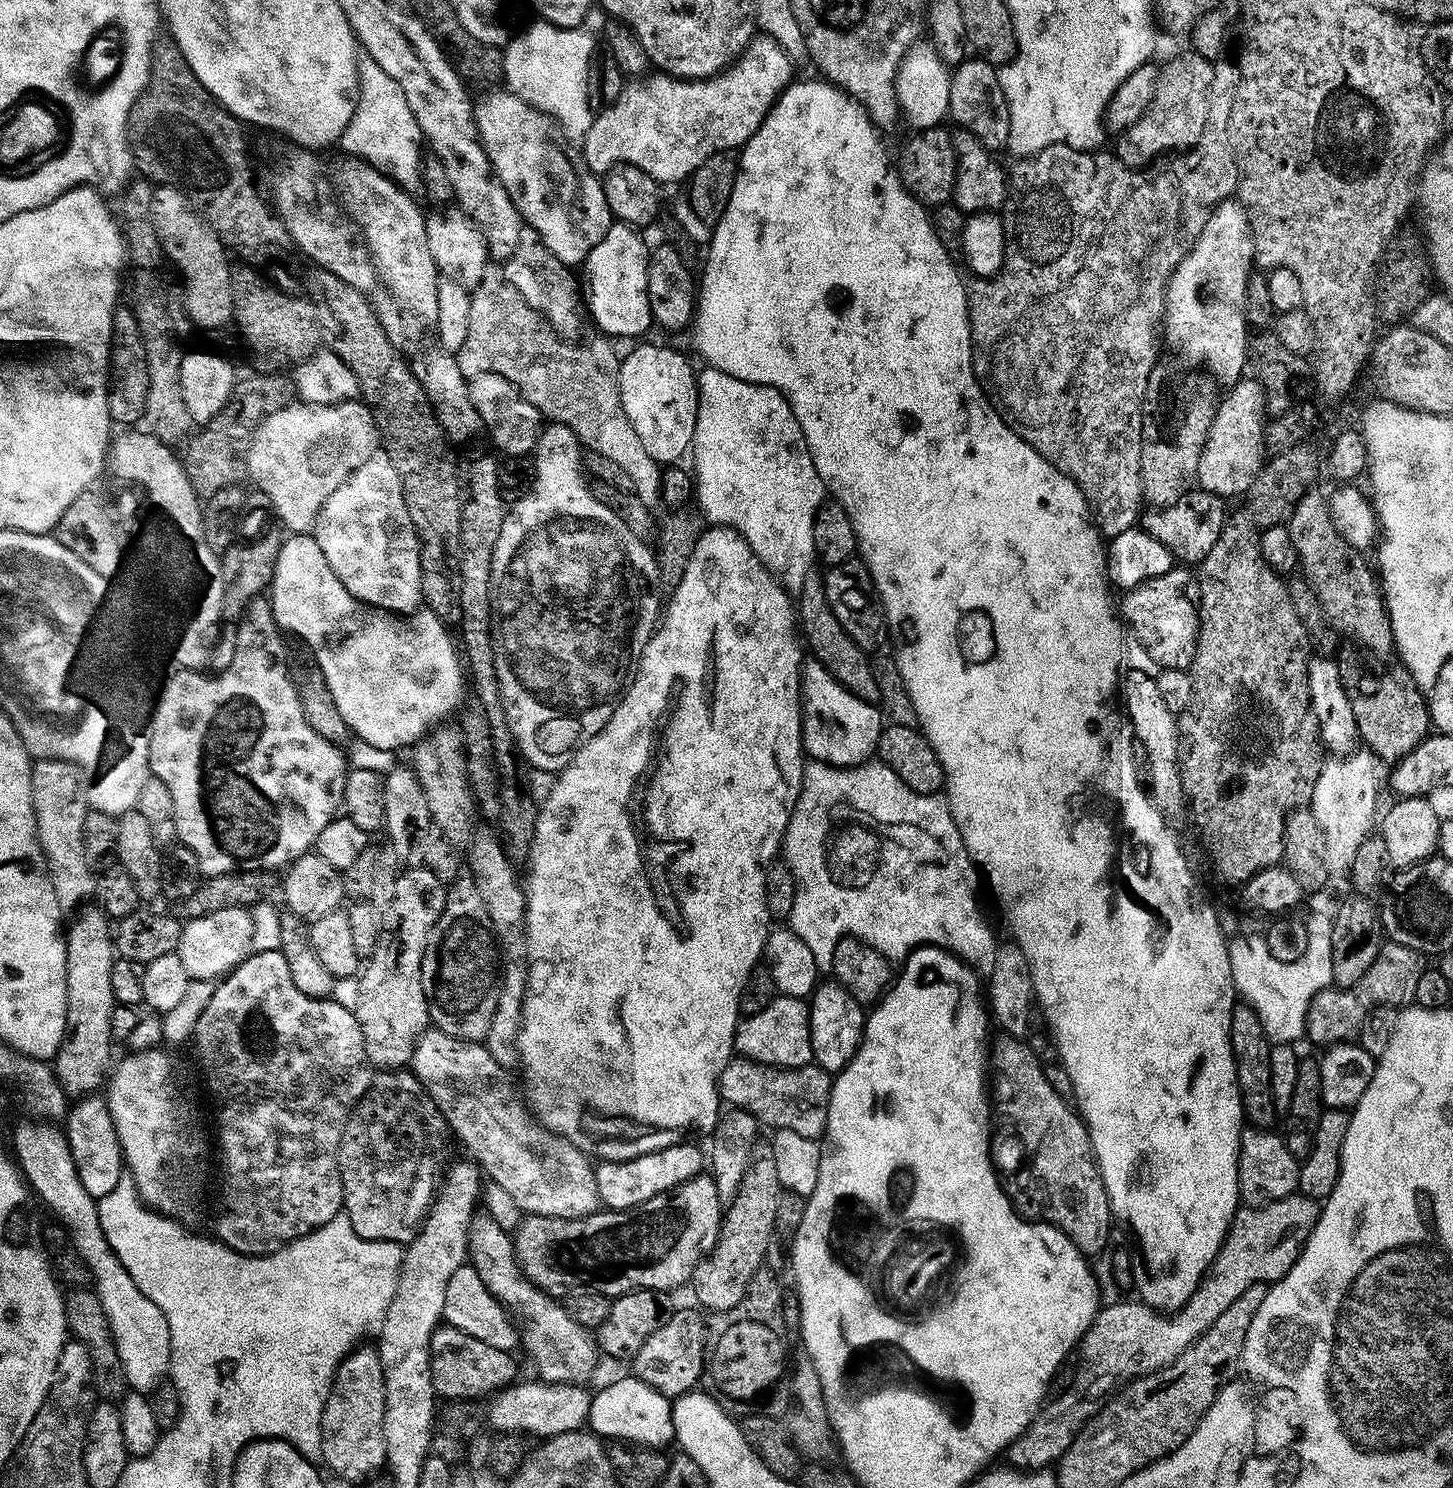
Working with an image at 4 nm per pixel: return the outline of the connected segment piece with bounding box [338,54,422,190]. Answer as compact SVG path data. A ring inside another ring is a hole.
M366 54L359 57L356 73L360 83L356 112L340 135L339 147L344 147L352 155L349 157L359 158L383 172L401 188L412 190L415 184L421 183L422 137L414 114L410 114L406 94L402 94L402 86L398 86L398 82L394 82L394 78L390 78L390 74Z

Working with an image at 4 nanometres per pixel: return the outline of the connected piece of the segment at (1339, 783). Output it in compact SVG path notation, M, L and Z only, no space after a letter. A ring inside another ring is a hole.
M1359 751L1333 755L1336 756L1333 760L1325 759L1320 765L1320 777L1312 791L1310 811L1326 837L1326 862L1333 877L1347 877L1351 873L1358 848L1370 836L1378 820L1376 795L1380 792L1382 764L1373 752Z

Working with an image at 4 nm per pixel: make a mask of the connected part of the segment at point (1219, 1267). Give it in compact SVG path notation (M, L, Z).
M1299 1194L1287 1196L1278 1202L1270 1202L1261 1208L1241 1207L1228 1229L1227 1236L1224 1237L1224 1244L1212 1264L1210 1274L1205 1275L1187 1304L1171 1318L1135 1299L1132 1301L1124 1298L1117 1304L1103 1305L1093 1318L1092 1325L1078 1341L1076 1352L1078 1366L1068 1392L1040 1409L1027 1432L1012 1441L1006 1450L1006 1457L1008 1456L1012 1462L1010 1464L1020 1470L1037 1470L1045 1469L1053 1462L1059 1461L1065 1450L1074 1442L1077 1432L1097 1411L1101 1401L1111 1397L1131 1380L1156 1372L1159 1368L1164 1368L1176 1361L1213 1324L1218 1314L1222 1314L1222 1310L1226 1310L1230 1302L1234 1302L1246 1290L1250 1290L1250 1286L1267 1285L1269 1282L1282 1279L1290 1270L1290 1266L1294 1266L1294 1262L1300 1257L1300 1252L1303 1251L1304 1244L1307 1243L1308 1236L1314 1230L1316 1220L1320 1216L1320 1209L1321 1205L1317 1201Z

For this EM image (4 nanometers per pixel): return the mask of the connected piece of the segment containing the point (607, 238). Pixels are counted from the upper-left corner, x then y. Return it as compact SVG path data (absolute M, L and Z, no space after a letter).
M614 222L606 230L601 240L589 250L584 259L582 271L582 296L586 301L586 312L592 315L592 320L601 328L603 335L612 336L640 336L650 325L650 313L648 311L648 257L649 245L644 245L644 240L639 231L630 224Z

